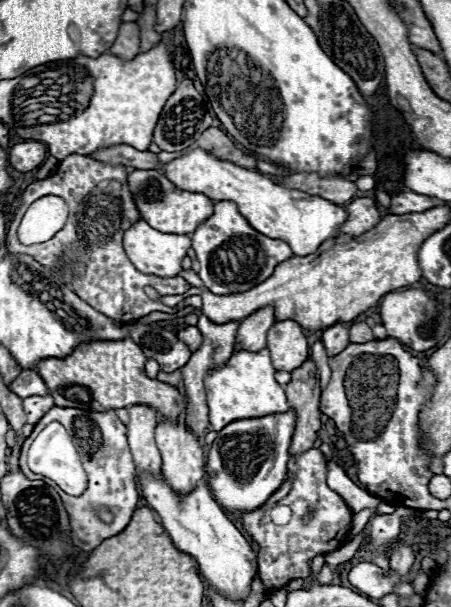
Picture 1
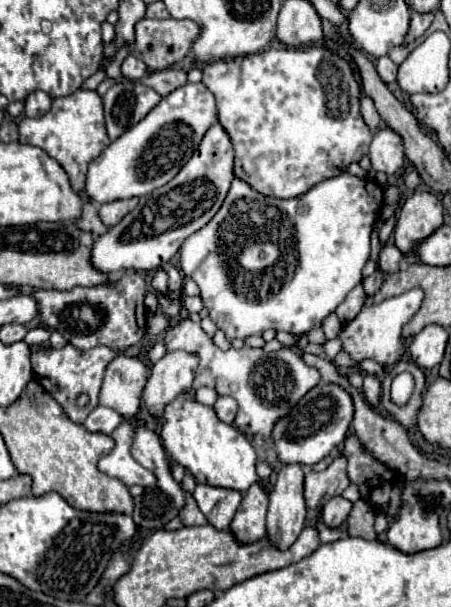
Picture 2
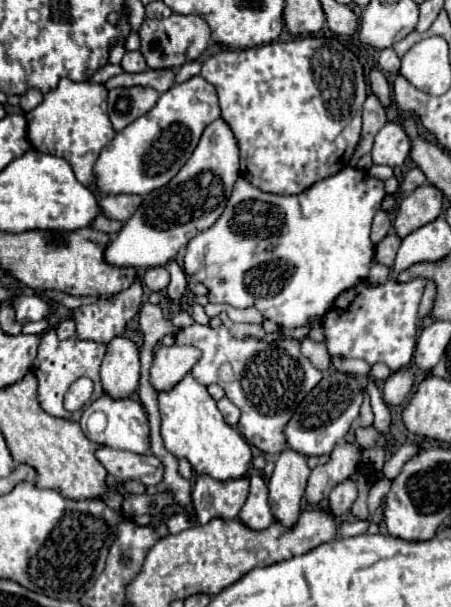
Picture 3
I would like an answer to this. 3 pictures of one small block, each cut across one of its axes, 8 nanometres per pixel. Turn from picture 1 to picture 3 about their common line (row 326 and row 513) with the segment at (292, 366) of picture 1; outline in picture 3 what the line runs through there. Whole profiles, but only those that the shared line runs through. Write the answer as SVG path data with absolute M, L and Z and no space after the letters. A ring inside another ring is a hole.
M286 448L276 460L274 474L268 480L268 504L274 522L280 522L286 528L292 528L298 522L308 476L310 468L306 458Z

